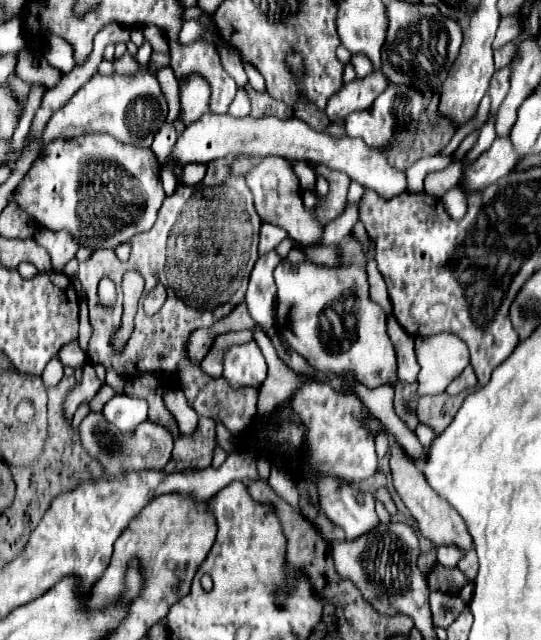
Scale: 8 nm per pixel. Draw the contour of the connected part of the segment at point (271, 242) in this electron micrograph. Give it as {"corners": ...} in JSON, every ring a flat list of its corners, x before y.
{"corners":[[262,223,262,229,260,229,260,235,258,235,258,253,264,255,268,251,272,251,282,239,286,239,288,233,272,223]]}

